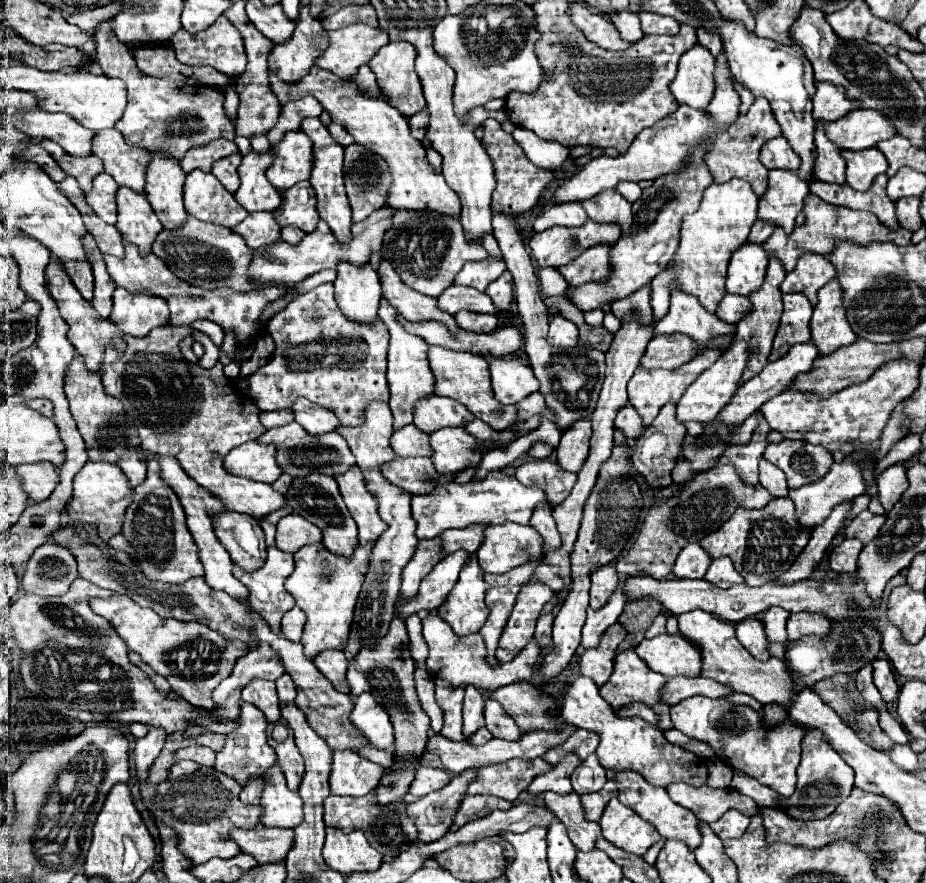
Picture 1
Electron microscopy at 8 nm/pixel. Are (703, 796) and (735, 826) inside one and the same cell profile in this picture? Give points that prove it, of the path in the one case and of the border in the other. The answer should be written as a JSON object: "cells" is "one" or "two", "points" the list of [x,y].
{"cells":"two","points":[[709,824],[719,820],[725,812],[732,809],[750,817]]}

